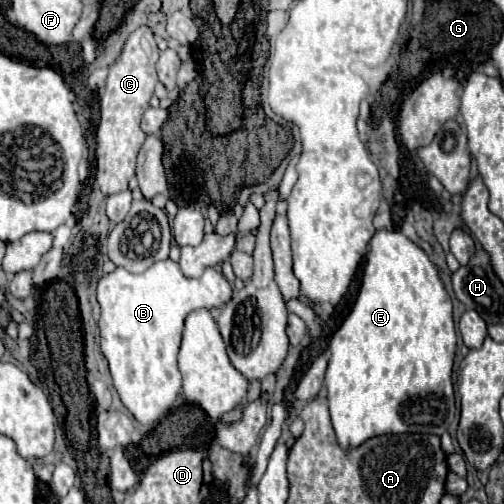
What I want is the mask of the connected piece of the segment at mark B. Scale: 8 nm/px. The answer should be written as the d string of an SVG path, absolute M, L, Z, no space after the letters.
M171 259L155 263L141 275L117 267L113 273L99 279L101 351L109 361L113 385L123 405L139 423L161 421L181 391L177 353L185 315L195 309L221 307L231 297L233 287L219 271L209 267L201 277L187 279L181 275L179 263Z

